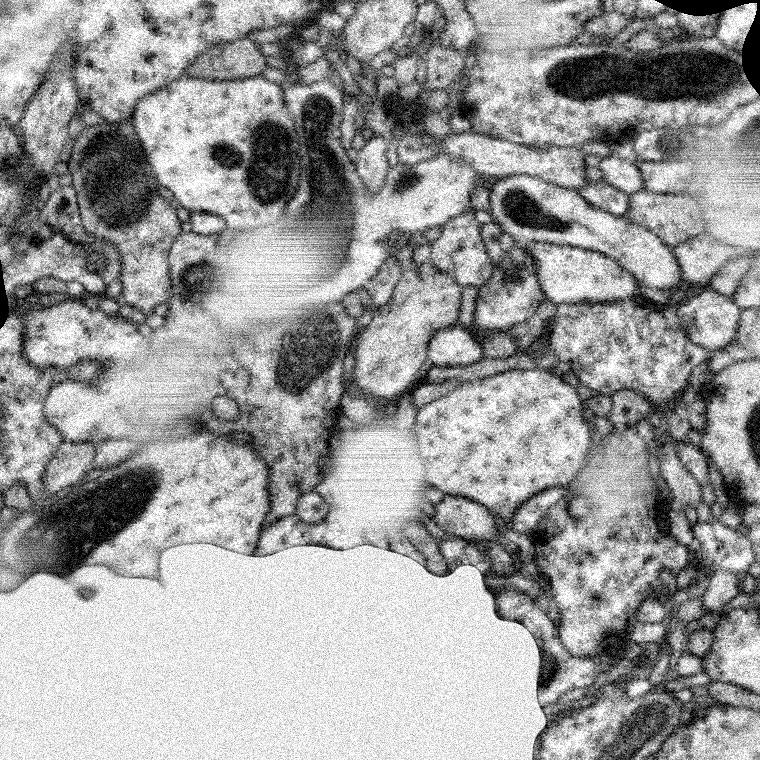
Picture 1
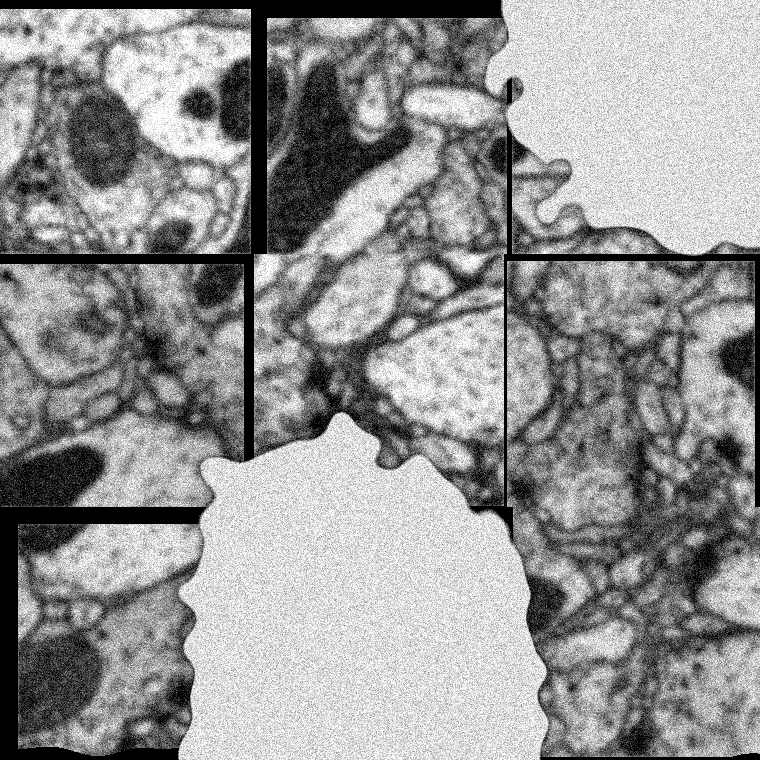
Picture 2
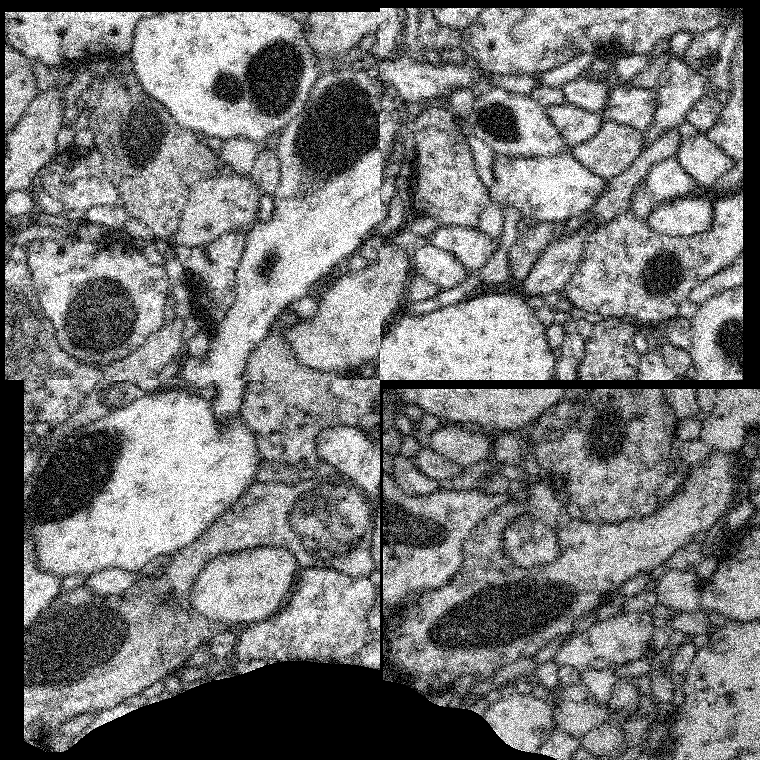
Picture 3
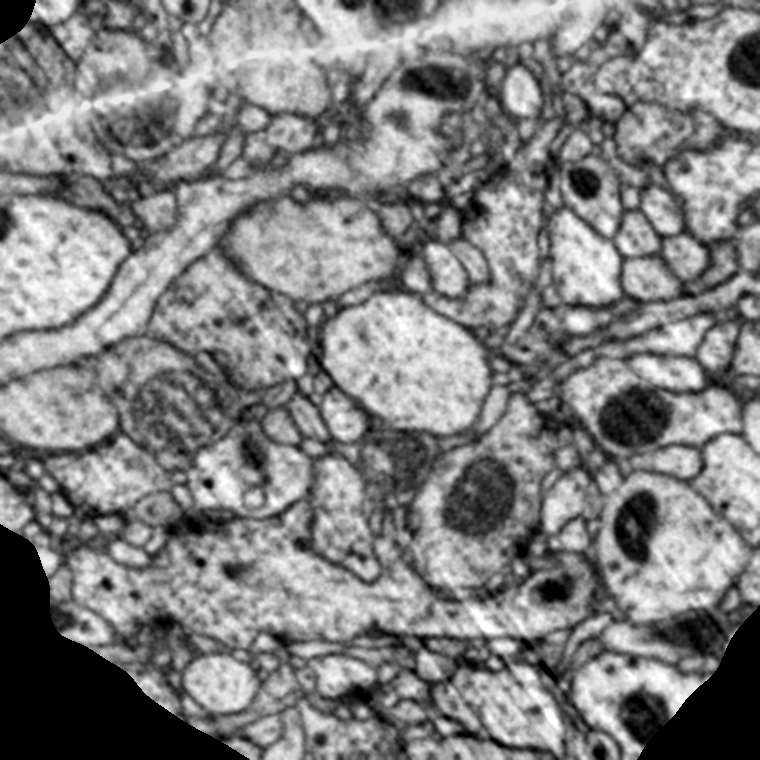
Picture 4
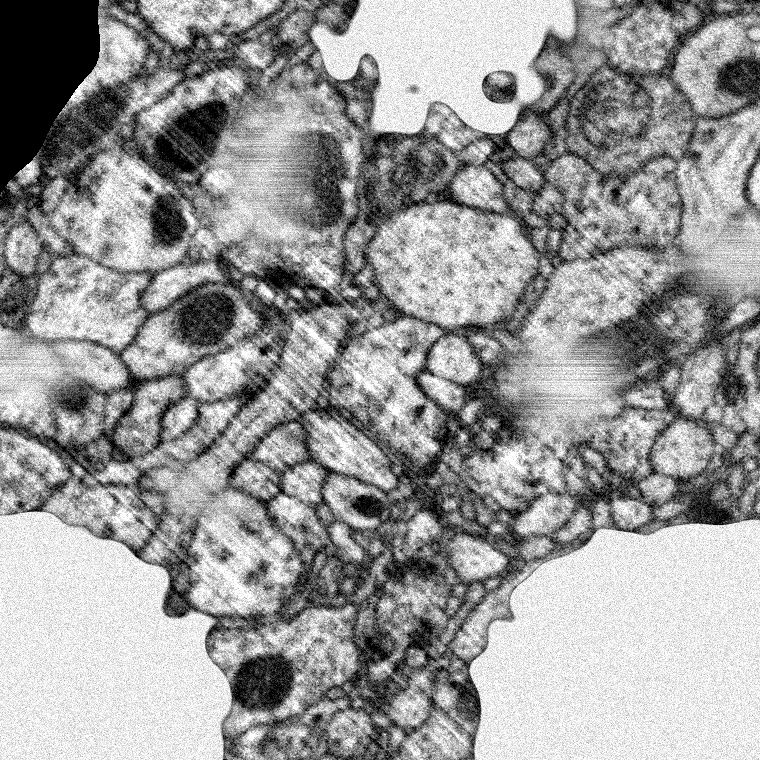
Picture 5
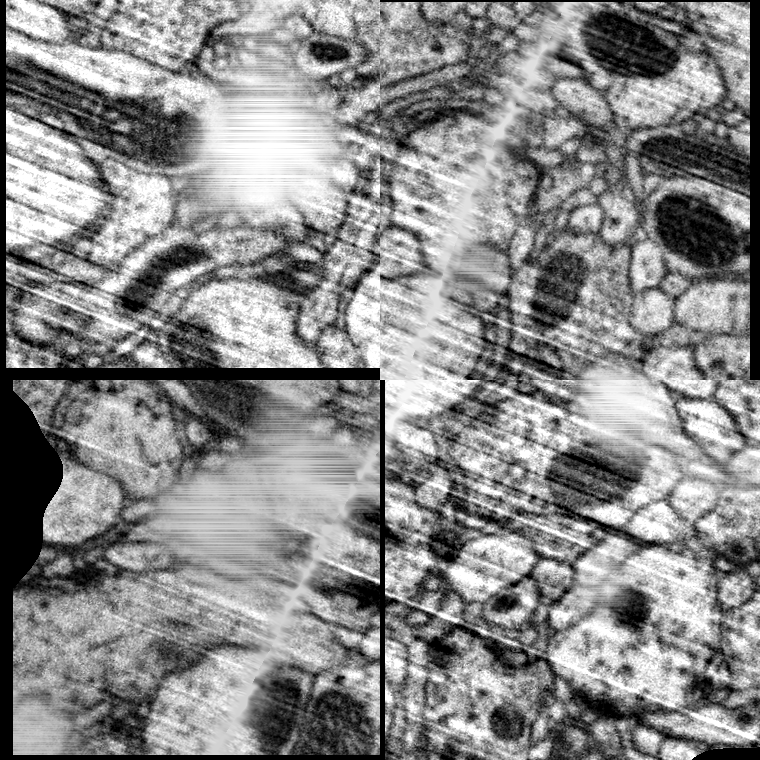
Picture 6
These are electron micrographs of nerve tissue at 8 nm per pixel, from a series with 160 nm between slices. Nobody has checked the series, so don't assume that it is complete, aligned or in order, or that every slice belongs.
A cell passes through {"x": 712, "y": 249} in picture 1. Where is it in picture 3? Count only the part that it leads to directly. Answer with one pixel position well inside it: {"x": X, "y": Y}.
{"x": 668, "y": 180}

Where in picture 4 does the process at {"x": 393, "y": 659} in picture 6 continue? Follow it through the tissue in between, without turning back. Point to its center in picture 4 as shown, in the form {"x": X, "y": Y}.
{"x": 521, "y": 96}

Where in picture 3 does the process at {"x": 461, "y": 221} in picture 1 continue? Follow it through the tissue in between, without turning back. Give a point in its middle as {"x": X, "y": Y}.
{"x": 445, "y": 183}

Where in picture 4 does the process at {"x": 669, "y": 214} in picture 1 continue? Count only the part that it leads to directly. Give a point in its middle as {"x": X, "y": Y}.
{"x": 648, "y": 281}

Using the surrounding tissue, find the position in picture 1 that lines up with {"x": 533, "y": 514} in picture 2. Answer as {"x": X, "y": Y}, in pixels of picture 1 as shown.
{"x": 532, "y": 581}

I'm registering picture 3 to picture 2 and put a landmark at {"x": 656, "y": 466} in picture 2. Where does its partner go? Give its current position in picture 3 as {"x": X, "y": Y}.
{"x": 698, "y": 450}

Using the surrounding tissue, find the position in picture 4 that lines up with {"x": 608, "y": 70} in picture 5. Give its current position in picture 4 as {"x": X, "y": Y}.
{"x": 160, "y": 452}

